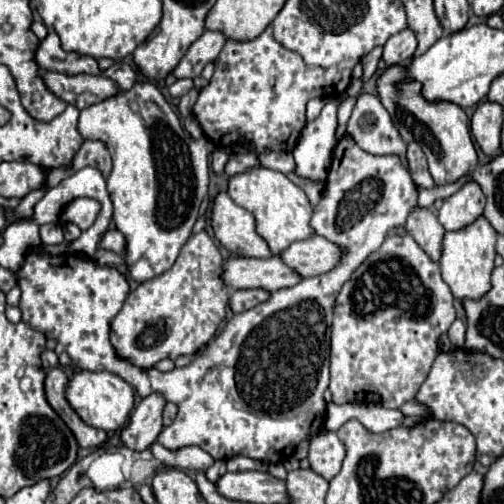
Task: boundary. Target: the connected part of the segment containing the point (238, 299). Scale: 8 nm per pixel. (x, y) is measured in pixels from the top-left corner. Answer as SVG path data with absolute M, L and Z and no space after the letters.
M235 290L235 292L231 294L229 304L231 304L231 310L233 310L233 312L245 312L245 310L255 308L255 306L259 306L261 302L269 300L269 296L271 296L271 294L269 294L267 290Z

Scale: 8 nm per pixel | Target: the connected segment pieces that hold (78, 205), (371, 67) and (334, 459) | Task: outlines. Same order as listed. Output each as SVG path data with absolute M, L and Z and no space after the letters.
M77 198L71 204L67 204L65 210L61 212L61 224L73 222L81 230L87 230L87 228L93 226L99 210L101 210L101 204L97 200L93 200L93 198Z
M378 46L374 48L369 54L367 54L361 60L363 66L363 75L361 79L364 83L366 83L377 71L378 69L378 62L382 58L383 54L383 47Z
M331 430L317 434L315 440L311 440L309 444L311 470L321 474L325 480L331 480L339 472L343 458L345 458L345 446Z

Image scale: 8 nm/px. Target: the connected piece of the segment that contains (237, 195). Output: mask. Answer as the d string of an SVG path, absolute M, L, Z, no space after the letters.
M253 168L249 172L231 176L229 196L237 206L249 210L255 216L257 232L267 240L275 256L287 250L293 242L311 238L315 234L315 230L309 224L313 216L313 206L307 200L307 194L281 172L275 172L269 168Z

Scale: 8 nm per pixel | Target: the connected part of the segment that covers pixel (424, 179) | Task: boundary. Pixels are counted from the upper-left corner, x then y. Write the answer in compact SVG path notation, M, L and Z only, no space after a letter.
M417 142L407 144L407 166L409 166L409 174L413 178L413 182L417 184L417 188L433 188L435 182L427 170L427 158L421 150L421 146Z

